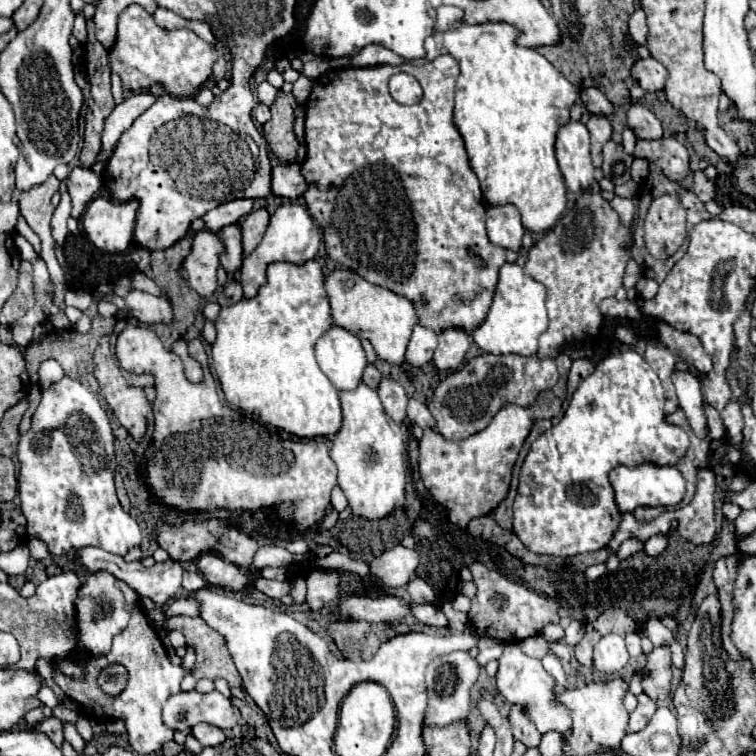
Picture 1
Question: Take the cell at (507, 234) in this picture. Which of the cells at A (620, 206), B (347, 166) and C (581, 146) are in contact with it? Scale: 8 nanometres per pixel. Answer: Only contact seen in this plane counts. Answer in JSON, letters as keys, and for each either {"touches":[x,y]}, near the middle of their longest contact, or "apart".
{"A":"apart","B":{"touches":[488,235]},"C":"apart"}

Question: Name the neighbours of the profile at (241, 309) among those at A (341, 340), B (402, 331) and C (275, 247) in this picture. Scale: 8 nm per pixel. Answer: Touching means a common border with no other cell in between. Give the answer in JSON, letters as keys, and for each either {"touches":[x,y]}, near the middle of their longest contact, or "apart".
{"A":{"touches":[318,363]},"B":{"touches":[328,300]},"C":{"touches":[266,275]}}

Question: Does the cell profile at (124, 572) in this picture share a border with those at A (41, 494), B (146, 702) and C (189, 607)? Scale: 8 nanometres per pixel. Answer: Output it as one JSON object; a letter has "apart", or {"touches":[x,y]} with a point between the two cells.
{"A":{"touches":[100,548]},"B":{"touches":[149,623]},"C":{"touches":[168,603]}}

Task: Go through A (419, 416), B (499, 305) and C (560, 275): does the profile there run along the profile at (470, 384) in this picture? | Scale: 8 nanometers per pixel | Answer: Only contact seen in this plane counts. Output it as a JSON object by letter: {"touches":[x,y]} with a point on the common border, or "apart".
{"A":{"touches":[432,415]},"B":{"touches":[508,354]},"C":{"touches":[543,358]}}

